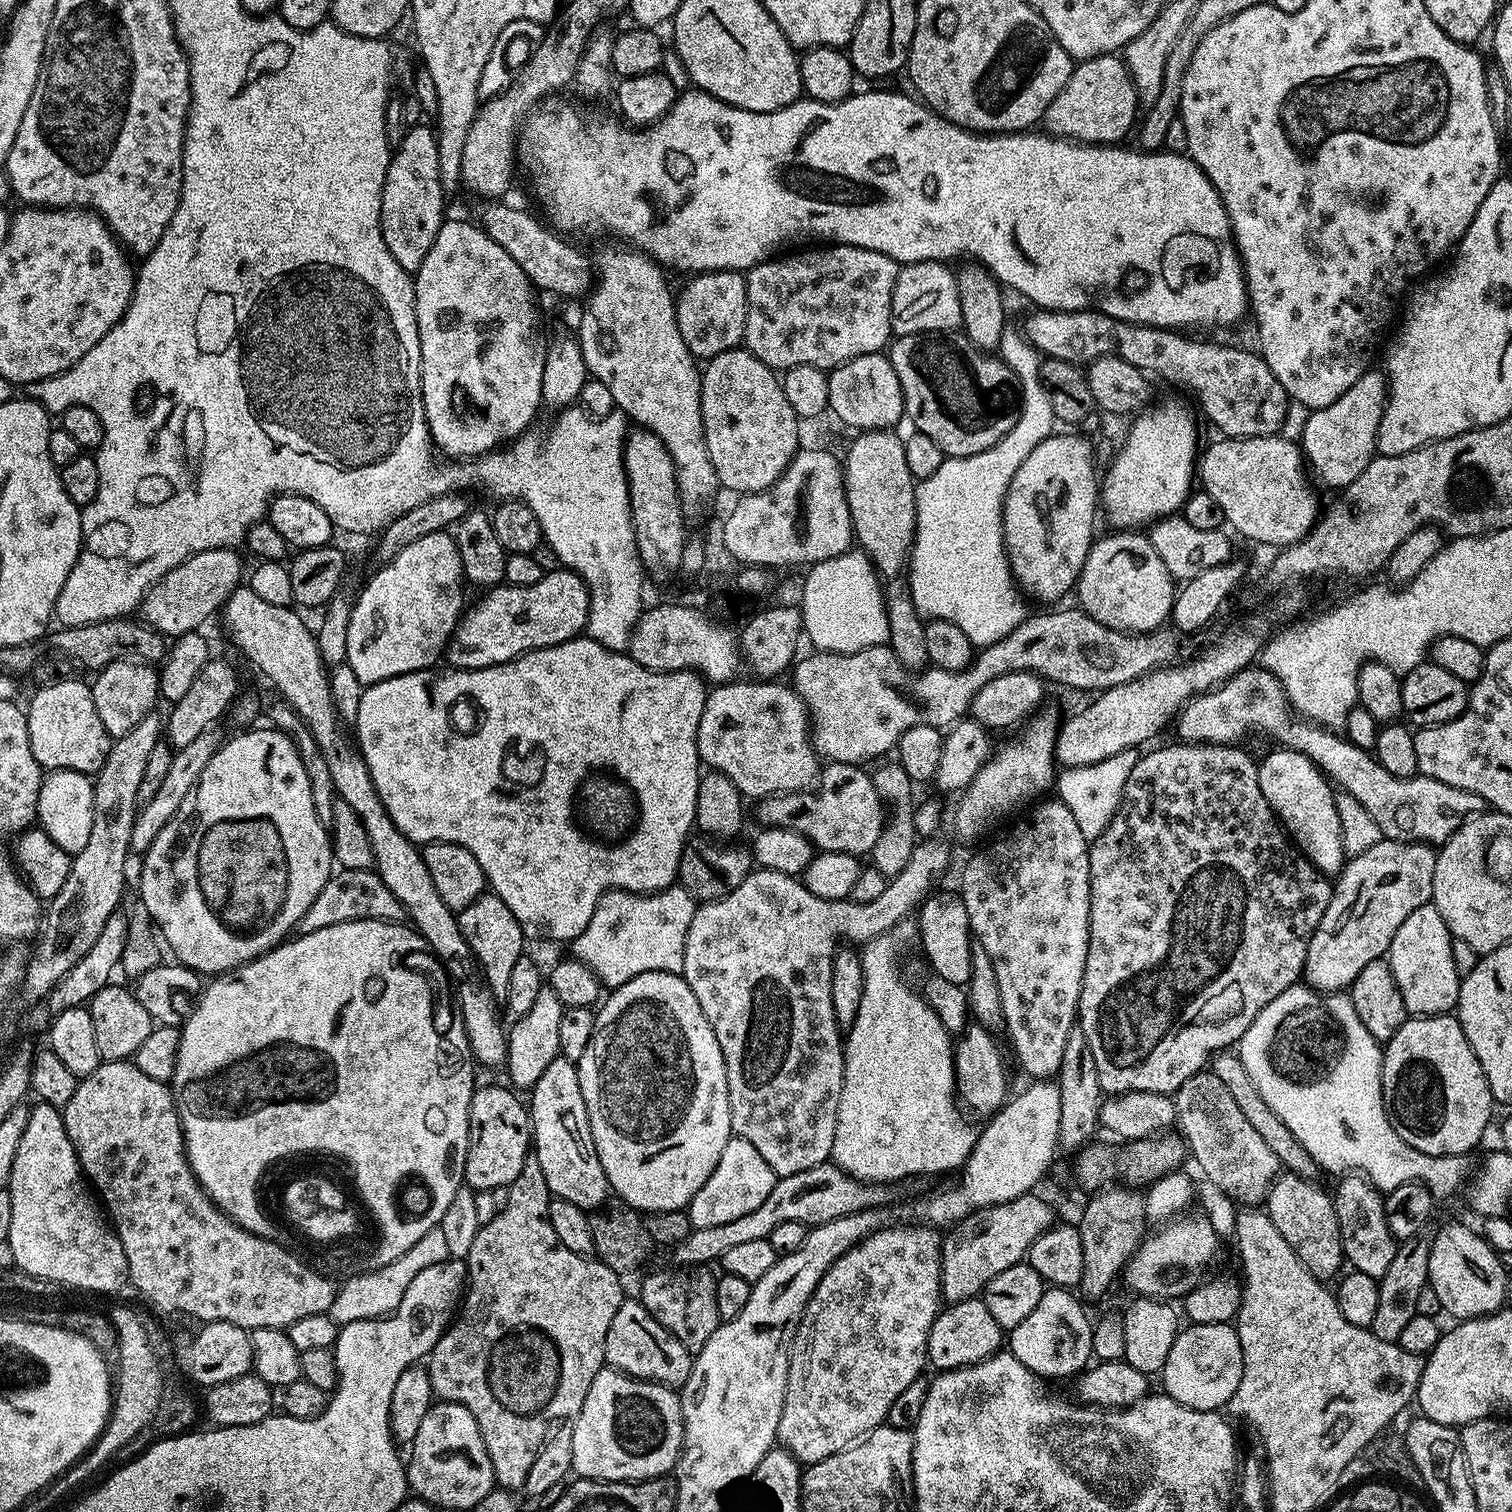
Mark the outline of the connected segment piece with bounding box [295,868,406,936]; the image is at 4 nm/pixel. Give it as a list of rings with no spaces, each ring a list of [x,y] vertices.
[[[340,868],[329,876],[326,886],[318,890],[318,898],[310,902],[310,910],[302,914],[302,918],[295,926],[295,931],[301,936],[314,934],[314,930],[326,930],[326,926],[334,926],[342,922],[355,920],[386,920],[400,922],[406,913],[398,898],[390,894],[390,890],[382,882],[382,878],[374,870],[350,870]]]

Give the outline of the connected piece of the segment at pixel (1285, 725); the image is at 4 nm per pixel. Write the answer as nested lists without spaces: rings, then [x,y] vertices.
[[[1263,666],[1243,668],[1237,676],[1231,676],[1225,684],[1219,684],[1212,691],[1195,696],[1180,709],[1179,717],[1174,724],[1175,728],[1180,735],[1177,737],[1181,741],[1193,744],[1235,745],[1247,732],[1257,732],[1260,736],[1273,736],[1280,743],[1277,745],[1294,752],[1301,752],[1306,758],[1310,758],[1337,789],[1349,792],[1358,802],[1362,802],[1366,814],[1370,814],[1370,818],[1378,822],[1381,837],[1386,840],[1399,840],[1402,844],[1419,842],[1429,846],[1439,846],[1452,837],[1463,826],[1465,820],[1479,816],[1486,808],[1484,799],[1478,794],[1446,786],[1446,782],[1438,782],[1429,776],[1417,774],[1411,778],[1398,778],[1390,774],[1390,770],[1383,768],[1371,751],[1354,746],[1351,740],[1327,727],[1301,718],[1288,700],[1282,682],[1278,682],[1275,674],[1267,672]]]

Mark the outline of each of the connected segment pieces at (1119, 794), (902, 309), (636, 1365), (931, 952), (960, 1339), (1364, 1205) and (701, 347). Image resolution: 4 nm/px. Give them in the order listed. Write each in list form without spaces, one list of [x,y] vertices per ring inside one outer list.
[[[1127,748],[1122,750],[1122,754],[1114,754],[1114,758],[1106,758],[1102,762],[1085,768],[1064,768],[1059,773],[1059,799],[1068,807],[1070,814],[1074,814],[1074,822],[1078,822],[1078,830],[1082,830],[1082,834],[1090,842],[1098,839],[1102,830],[1106,830],[1116,809],[1120,807],[1120,799],[1124,797],[1126,778],[1137,759],[1137,749]]]
[[[923,260],[903,265],[897,271],[892,291],[892,330],[896,336],[917,332],[951,332],[960,328],[962,306],[958,306],[956,272],[947,263]]]
[[[626,1298],[618,1306],[618,1314],[606,1330],[604,1362],[637,1380],[650,1380],[653,1384],[683,1386],[690,1378],[694,1356],[661,1322],[651,1316],[639,1299]]]
[[[936,890],[919,905],[919,912],[918,940],[920,936],[920,944],[924,947],[924,956],[932,967],[931,971],[946,978],[948,984],[967,985],[970,978],[970,954],[974,937],[972,927],[968,924],[964,897],[956,890],[952,892]]]
[[[973,1298],[948,1304],[941,1307],[930,1326],[927,1363],[931,1367],[933,1364],[933,1369],[936,1370],[965,1368],[977,1364],[1001,1351],[1000,1335],[1002,1329],[994,1320],[994,1315],[990,1314],[990,1310],[984,1305],[983,1299]]]
[[[1344,1174],[1337,1180],[1340,1181],[1336,1184],[1332,1205],[1338,1218],[1345,1261],[1355,1271],[1370,1274],[1370,1278],[1380,1281],[1390,1262],[1394,1262],[1398,1247],[1398,1241],[1390,1234],[1390,1226],[1386,1226],[1384,1196],[1363,1175]]]
[[[720,268],[717,272],[693,275],[691,279],[675,297],[676,321],[690,354],[697,361],[707,362],[726,350],[741,347],[748,309],[746,276],[740,270]]]

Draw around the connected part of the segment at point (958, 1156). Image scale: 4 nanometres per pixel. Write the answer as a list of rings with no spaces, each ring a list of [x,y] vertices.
[[[901,922],[891,932],[874,938],[863,945],[862,959],[864,962],[864,989],[862,990],[862,1006],[858,1006],[858,1018],[854,1018],[851,1028],[847,1029],[844,1045],[844,1085],[838,1102],[838,1118],[836,1119],[836,1133],[834,1134],[834,1146],[830,1157],[831,1163],[836,1164],[846,1174],[850,1174],[856,1180],[862,1180],[869,1184],[887,1184],[900,1182],[915,1172],[948,1172],[959,1169],[968,1161],[968,1156],[976,1144],[977,1129],[972,1129],[962,1117],[956,1113],[958,1109],[958,1097],[956,1095],[956,1066],[954,1063],[954,1040],[944,1029],[944,1023],[938,1018],[935,1010],[928,1007],[923,995],[916,992],[900,977],[896,969],[896,951],[900,944],[904,944],[914,936],[914,928],[908,922]]]

